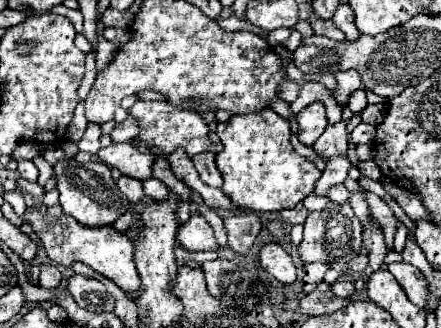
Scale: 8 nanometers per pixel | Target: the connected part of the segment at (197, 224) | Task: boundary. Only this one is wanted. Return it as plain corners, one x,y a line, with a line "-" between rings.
192,214
188,218
188,222
180,226
176,240
188,252
198,252
198,250
218,252
218,248
220,248
214,238
212,226
200,214

